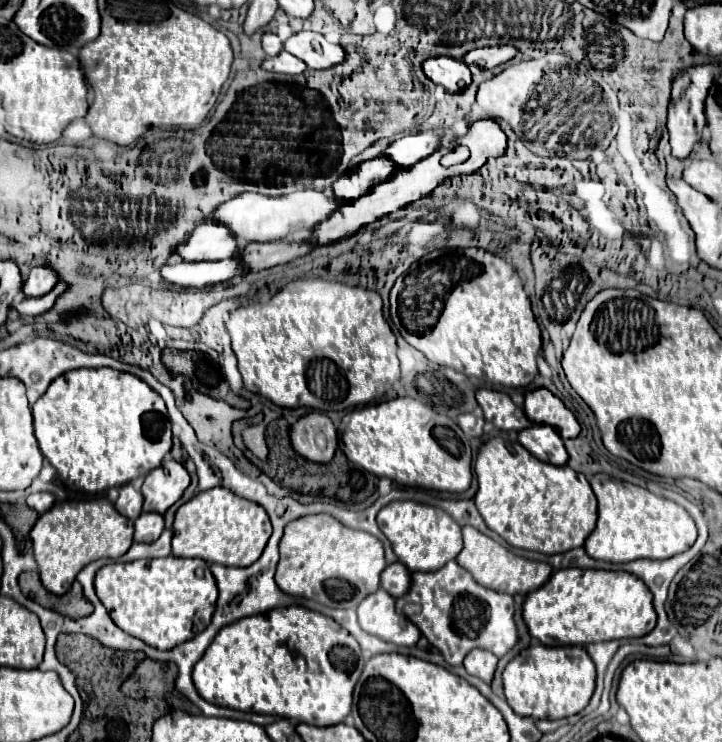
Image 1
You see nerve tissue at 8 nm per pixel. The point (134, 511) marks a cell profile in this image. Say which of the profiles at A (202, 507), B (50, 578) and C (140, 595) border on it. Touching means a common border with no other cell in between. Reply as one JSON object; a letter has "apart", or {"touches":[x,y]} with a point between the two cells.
{"A":"apart","B":{"touches":[121,514]},"C":"apart"}

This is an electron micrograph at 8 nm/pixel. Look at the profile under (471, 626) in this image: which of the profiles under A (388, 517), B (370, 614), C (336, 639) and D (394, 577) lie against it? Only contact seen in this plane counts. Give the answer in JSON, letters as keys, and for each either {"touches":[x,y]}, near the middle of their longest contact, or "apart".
{"A":{"touches":[433,570]},"B":{"touches":[407,617]},"C":"apart","D":{"touches":[408,587]}}

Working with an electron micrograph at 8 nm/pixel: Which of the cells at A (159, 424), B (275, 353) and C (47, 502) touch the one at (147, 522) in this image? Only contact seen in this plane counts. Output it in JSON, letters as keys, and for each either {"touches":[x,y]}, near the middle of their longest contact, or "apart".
{"A":"apart","B":"apart","C":"apart"}

